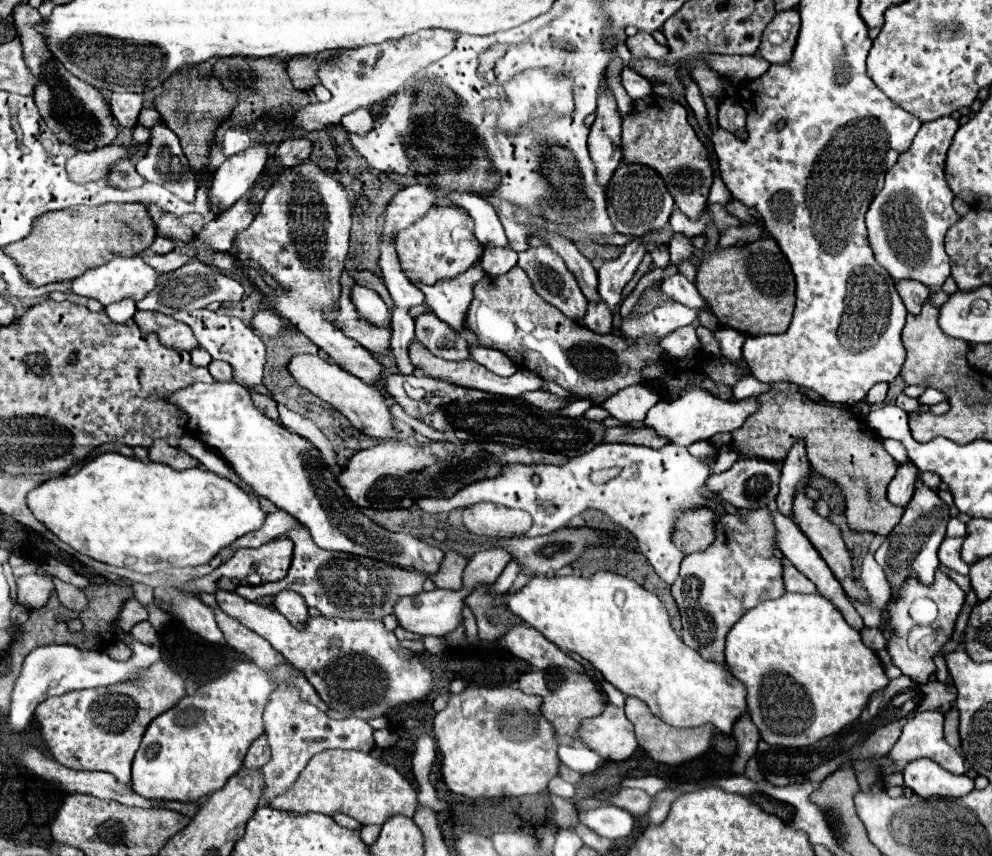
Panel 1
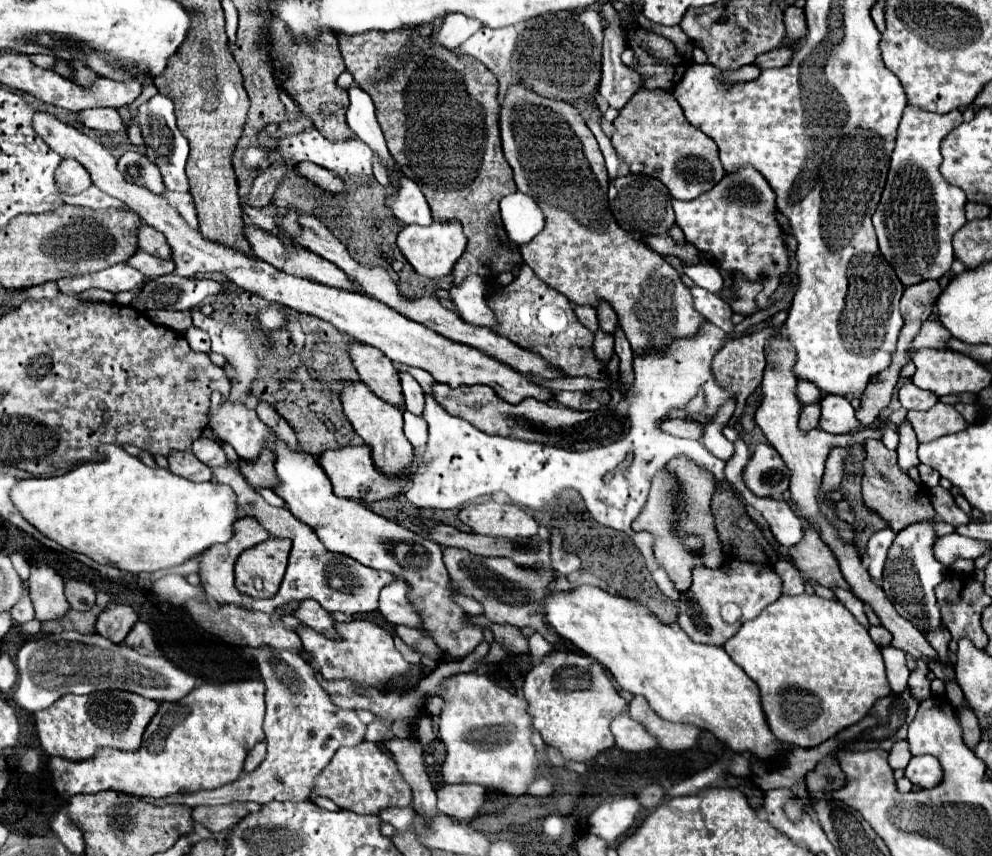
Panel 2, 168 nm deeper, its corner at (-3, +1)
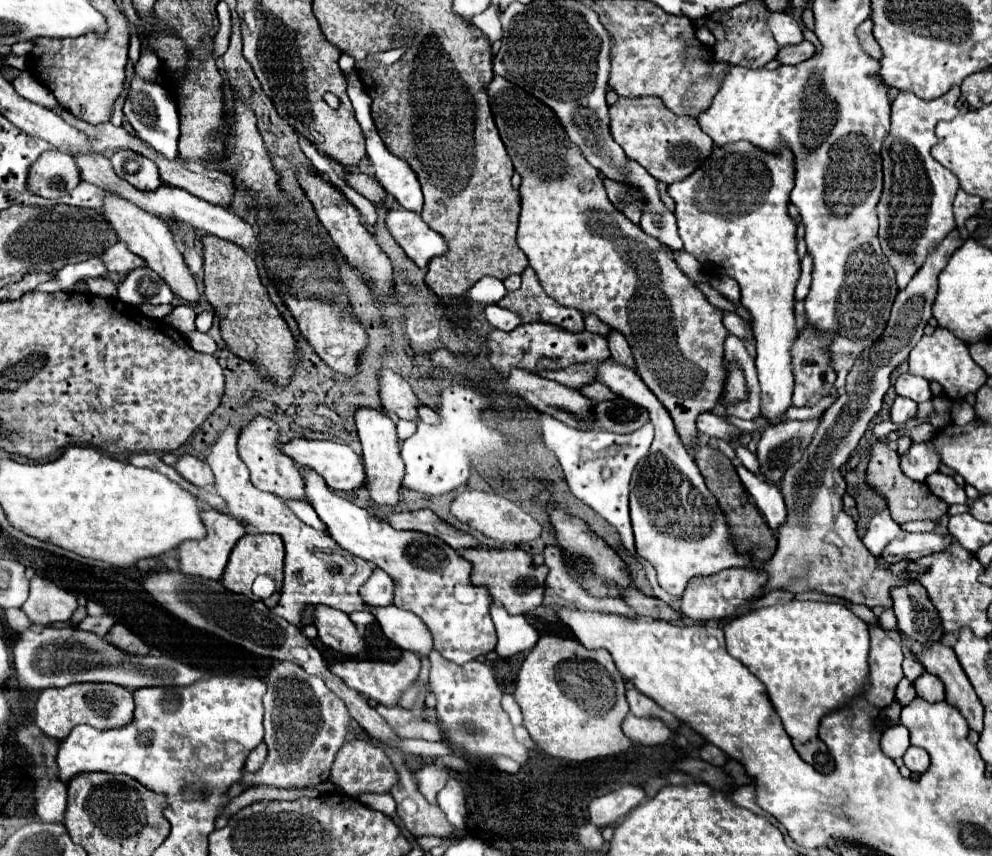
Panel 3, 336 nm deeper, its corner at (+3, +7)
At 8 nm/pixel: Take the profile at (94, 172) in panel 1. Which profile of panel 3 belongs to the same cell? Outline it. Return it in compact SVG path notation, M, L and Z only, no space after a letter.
M47 150L29 172L29 190L43 198L61 198L81 182L79 166L71 154Z

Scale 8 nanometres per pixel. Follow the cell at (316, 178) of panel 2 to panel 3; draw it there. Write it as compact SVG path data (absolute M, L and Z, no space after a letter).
M345 170L343 172L343 180L347 182L347 186L351 186L355 192L363 194L373 204L379 204L379 202L387 200L387 194L379 186L379 182L375 178L371 178L371 176L367 176L367 174L355 174L355 172Z

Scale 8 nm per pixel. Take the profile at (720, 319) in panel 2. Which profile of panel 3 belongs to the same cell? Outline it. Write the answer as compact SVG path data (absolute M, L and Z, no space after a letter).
M721 310L721 314L723 314L723 324L725 324L725 328L729 330L729 334L735 334L735 336L739 336L739 338L745 338L747 330L751 330L751 326L749 326L741 316L737 316L735 312L731 312L731 310Z

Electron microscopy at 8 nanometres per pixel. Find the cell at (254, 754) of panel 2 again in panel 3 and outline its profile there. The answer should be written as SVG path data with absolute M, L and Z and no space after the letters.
M261 742L261 744L247 756L245 770L247 770L247 772L255 772L255 770L259 770L259 766L263 766L265 758L267 758L267 748L265 748L265 744Z

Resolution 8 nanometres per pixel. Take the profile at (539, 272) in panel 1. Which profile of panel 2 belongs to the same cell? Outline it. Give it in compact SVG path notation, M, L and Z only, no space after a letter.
M575 306L575 314L579 318L579 322L583 326L587 326L591 332L599 330L599 322L597 322L597 312L591 306Z

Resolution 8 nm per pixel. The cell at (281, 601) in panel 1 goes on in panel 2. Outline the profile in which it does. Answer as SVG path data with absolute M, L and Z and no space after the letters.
M305 600L299 604L295 616L309 628L313 628L315 632L327 632L329 638L337 638L337 630L335 630L335 620L331 618L331 614L327 610L323 610L317 602L313 600Z

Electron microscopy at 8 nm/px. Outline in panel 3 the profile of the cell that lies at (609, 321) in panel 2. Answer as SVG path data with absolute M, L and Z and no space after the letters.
M613 330L607 334L607 342L609 342L609 350L611 350L611 356L615 356L617 360L629 364L629 368L635 368L633 364L633 356L631 356L631 348L627 344L627 340L621 336L621 332Z

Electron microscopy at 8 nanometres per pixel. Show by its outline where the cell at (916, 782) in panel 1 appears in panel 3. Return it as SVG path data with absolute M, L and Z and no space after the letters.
M909 746L905 756L903 756L903 762L905 766L915 772L915 774L921 774L923 770L929 768L929 754L923 750L923 748L915 748L915 746Z

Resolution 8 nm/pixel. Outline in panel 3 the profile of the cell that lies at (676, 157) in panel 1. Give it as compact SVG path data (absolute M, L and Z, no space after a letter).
M619 98L609 106L609 118L611 136L621 144L627 158L639 162L655 180L665 184L685 180L713 152L713 140L699 128L697 120L673 114L659 98Z

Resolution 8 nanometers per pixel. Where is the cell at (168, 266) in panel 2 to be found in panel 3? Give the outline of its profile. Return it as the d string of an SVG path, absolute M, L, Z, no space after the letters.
M117 242L115 246L107 248L107 252L103 252L101 258L105 260L105 264L107 264L107 268L109 268L111 274L127 274L127 272L133 272L135 268L147 266L143 262L143 258L135 256L127 248L127 244L123 244L123 242Z

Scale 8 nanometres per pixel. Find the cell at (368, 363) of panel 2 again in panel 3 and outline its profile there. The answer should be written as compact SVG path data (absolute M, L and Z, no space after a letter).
M379 368L379 398L383 408L389 414L395 414L405 420L417 418L417 396L413 394L411 386L391 368Z

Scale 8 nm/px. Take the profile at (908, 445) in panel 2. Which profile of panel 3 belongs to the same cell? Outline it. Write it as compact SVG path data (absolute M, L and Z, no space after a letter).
M897 396L893 406L891 406L891 420L897 424L897 426L903 426L905 422L909 422L917 412L917 404L909 398L901 398Z

